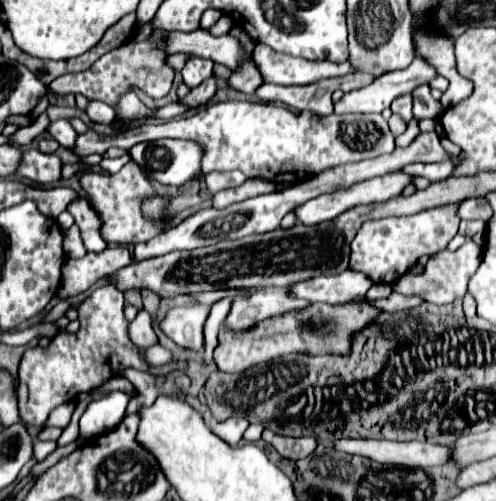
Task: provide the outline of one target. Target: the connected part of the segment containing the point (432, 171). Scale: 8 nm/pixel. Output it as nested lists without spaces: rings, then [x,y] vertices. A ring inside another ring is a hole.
[[[436,162],[436,164],[410,164],[404,168],[406,174],[424,176],[430,182],[446,180],[446,176],[452,172],[452,162]]]

